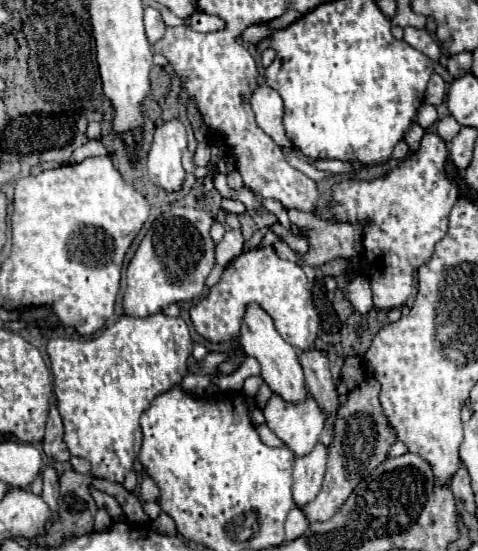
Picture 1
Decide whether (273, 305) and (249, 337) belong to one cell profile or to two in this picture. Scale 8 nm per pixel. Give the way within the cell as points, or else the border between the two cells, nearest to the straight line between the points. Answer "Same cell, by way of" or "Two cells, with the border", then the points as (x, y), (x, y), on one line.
Two cells, with the border (237, 344), (240, 340), (241, 326), (248, 307), (257, 305), (273, 319), (276, 331), (292, 347)

